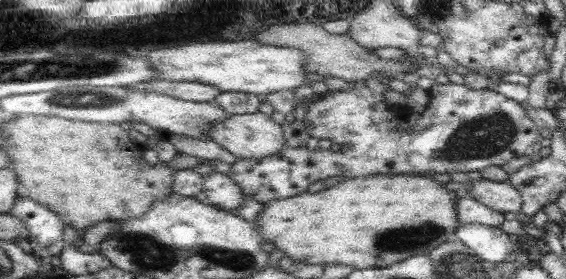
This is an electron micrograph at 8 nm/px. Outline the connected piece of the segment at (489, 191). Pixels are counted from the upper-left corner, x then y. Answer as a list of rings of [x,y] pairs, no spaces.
[[[480,178],[473,180],[465,188],[465,193],[485,207],[501,213],[517,213],[522,209],[519,192],[508,181]]]

